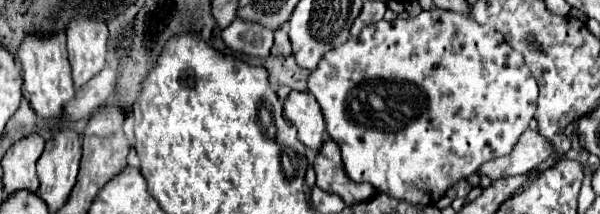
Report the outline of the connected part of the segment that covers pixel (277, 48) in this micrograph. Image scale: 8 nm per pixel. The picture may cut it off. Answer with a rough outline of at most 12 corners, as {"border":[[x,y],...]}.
{"border":[[286,28],[275,32],[270,53],[287,56],[292,45]]}

